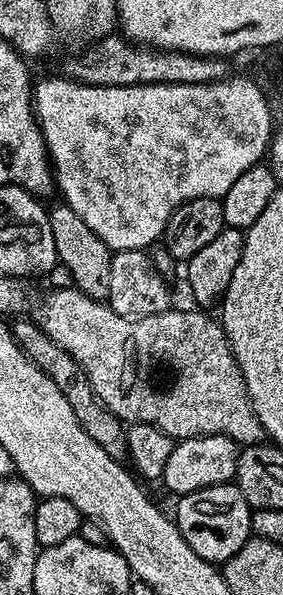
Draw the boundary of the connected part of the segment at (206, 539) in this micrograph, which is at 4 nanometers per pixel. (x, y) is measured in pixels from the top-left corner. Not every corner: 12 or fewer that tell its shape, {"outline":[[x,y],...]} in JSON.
{"outline":[[237,484],[177,497],[184,542],[221,566],[250,539]]}

